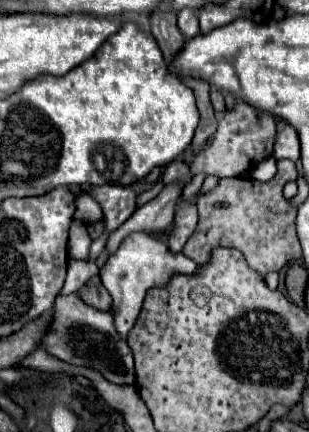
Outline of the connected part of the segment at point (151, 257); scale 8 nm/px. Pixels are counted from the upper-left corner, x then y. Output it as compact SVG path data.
M133 234L127 240L123 240L119 250L101 268L101 282L113 298L113 324L117 334L127 340L127 334L141 312L141 304L149 286L161 286L161 282L165 282L169 274L175 274L175 272L195 274L197 270L199 270L197 262L189 260L183 254L171 254L167 244L159 242L155 236Z

